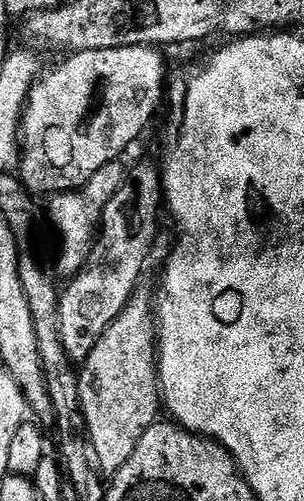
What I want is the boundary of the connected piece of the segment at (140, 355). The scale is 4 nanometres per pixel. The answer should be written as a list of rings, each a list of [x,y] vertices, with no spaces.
[[[145,289],[135,291],[120,317],[104,329],[96,349],[81,364],[78,384],[90,447],[103,476],[112,477],[136,453],[140,437],[159,418],[156,307]]]

